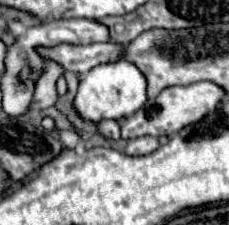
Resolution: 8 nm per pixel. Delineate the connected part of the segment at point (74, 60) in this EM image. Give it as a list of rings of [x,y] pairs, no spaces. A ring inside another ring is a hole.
[[[59,44],[59,46],[49,46],[49,48],[41,46],[37,48],[37,54],[43,60],[61,64],[63,70],[85,76],[91,68],[99,64],[121,60],[123,46],[121,44],[89,44],[89,46]]]

